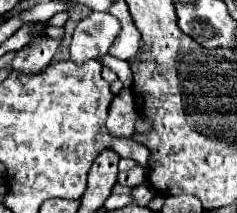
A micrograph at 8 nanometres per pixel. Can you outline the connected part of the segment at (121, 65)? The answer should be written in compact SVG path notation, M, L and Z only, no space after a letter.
M104 55L102 57L102 65L112 69L118 75L118 79L124 83L124 87L128 87L132 83L132 71L130 71L130 63L128 61L112 57L112 55Z

